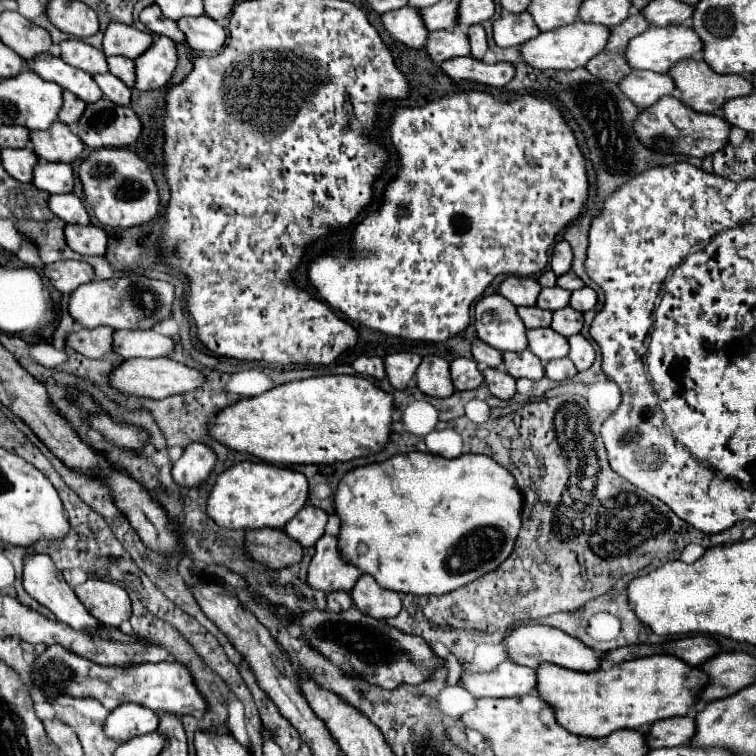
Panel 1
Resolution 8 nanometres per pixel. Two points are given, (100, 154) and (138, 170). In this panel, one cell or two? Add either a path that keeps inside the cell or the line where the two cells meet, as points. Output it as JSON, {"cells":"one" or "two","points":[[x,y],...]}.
{"cells":"one","points":[[118,162]]}

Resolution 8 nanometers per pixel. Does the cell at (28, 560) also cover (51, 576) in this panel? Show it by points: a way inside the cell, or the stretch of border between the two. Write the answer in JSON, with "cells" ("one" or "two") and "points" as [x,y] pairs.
{"cells":"one","points":[[40,572]]}

